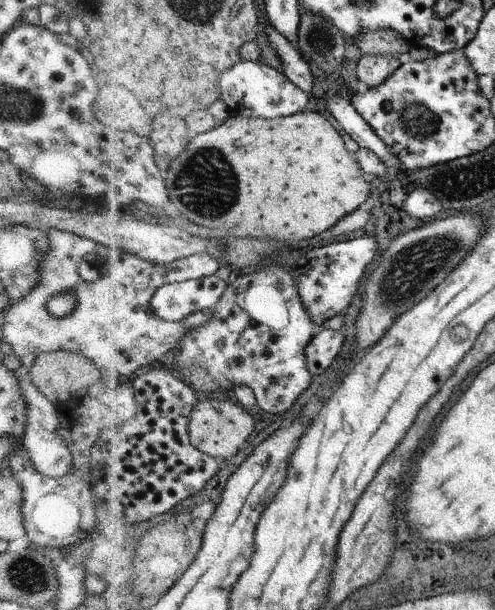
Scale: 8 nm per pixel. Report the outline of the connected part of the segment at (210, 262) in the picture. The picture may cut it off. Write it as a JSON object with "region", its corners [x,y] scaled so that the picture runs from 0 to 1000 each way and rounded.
{"region":[[[392,416],[339,433],[335,462],[364,464],[388,457],[418,457],[432,452],[444,439],[448,439],[446,430],[424,416]]]}

